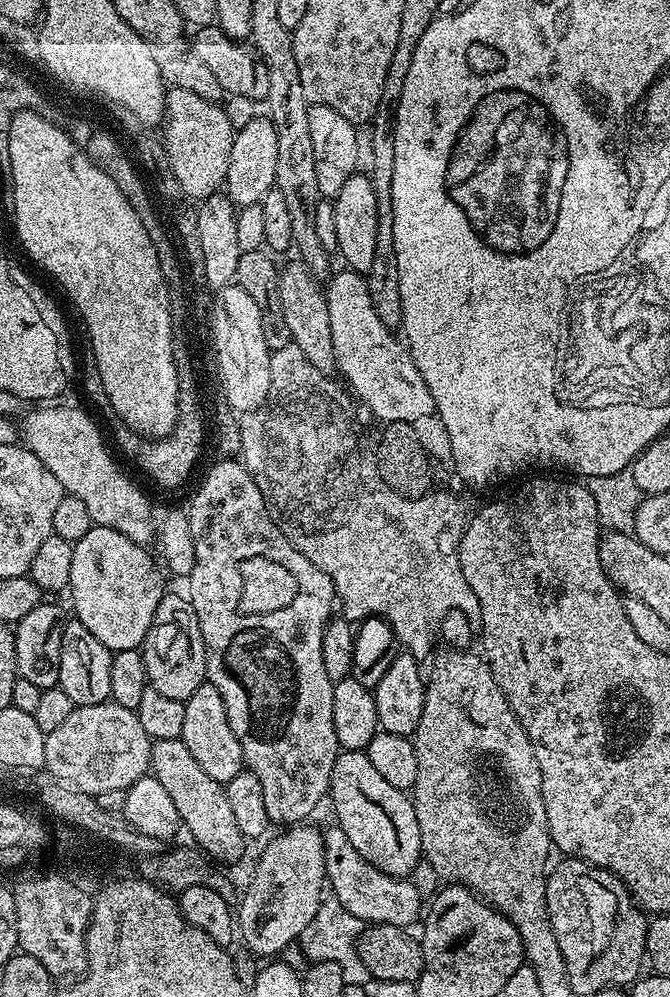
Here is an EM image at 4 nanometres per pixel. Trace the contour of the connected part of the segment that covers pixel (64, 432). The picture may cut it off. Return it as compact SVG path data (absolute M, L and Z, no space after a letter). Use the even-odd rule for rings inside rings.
M56 406L33 407L36 409L33 412L31 409L23 417L22 423L18 428L19 435L22 437L23 447L33 452L42 462L42 466L46 466L46 470L50 470L50 474L54 474L54 478L58 478L58 482L63 486L67 495L74 498L82 498L82 502L86 502L86 507L90 509L90 518L93 525L102 528L113 528L122 534L126 534L126 538L130 538L134 542L145 546L151 545L154 540L152 508L148 505L148 500L144 497L143 490L112 461L112 456L108 453L108 448L104 445L103 438L100 437L99 426L80 408L52 407Z

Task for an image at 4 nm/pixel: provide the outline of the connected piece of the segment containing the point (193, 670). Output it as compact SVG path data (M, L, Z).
M169 591L158 602L158 610L154 610L154 622L150 622L150 630L142 645L148 686L158 690L165 698L188 700L198 686L202 686L208 678L206 670L206 646L202 642L202 630L198 630L198 614L194 614L194 606L187 595Z

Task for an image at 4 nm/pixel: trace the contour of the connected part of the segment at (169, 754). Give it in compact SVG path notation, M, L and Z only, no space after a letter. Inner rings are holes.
M158 740L153 743L151 752L151 762L149 764L152 775L162 783L167 794L174 801L175 809L178 810L181 825L190 832L192 841L209 859L219 862L234 862L244 852L246 838L241 834L238 825L235 823L235 815L231 811L230 802L227 801L224 785L218 783L216 779L210 778L210 774L198 765L194 759L194 754L190 753L183 740Z

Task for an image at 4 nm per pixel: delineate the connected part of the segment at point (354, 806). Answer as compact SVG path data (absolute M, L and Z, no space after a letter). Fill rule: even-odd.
M341 751L334 762L330 800L336 811L335 823L350 838L350 846L362 854L370 866L391 876L408 878L421 863L420 831L418 818L409 793L402 788L390 786L382 774L370 762L367 751Z

